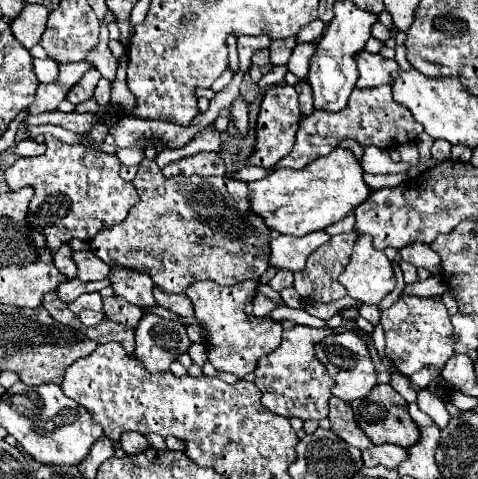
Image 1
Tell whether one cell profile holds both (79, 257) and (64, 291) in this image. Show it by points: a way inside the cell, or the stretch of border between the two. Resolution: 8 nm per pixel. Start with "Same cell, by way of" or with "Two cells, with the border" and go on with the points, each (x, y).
Two cells, with the border (76, 277), (78, 278), (78, 280), (81, 280), (82, 282), (93, 282), (94, 280), (103, 280), (104, 278), (108, 277)

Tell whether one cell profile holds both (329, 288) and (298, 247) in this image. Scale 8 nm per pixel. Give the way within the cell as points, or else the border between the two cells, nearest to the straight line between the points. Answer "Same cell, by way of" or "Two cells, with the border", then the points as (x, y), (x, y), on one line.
Two cells, with the border (294, 273), (304, 270), (308, 256), (311, 256), (320, 246), (328, 242), (331, 237)

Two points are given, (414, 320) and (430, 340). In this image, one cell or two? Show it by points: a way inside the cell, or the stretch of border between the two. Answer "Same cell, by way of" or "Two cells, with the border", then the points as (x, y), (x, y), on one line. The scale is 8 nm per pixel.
Same cell, by way of (427, 336)

